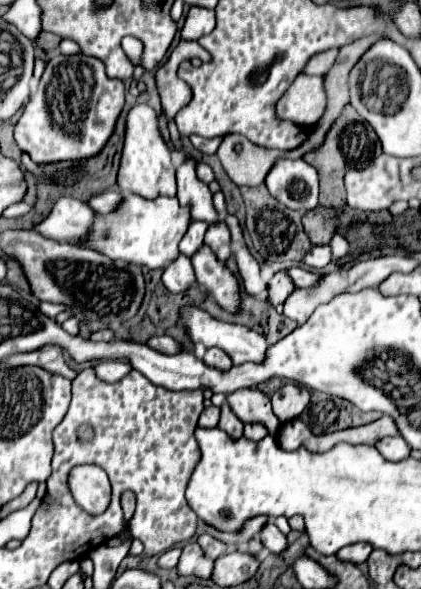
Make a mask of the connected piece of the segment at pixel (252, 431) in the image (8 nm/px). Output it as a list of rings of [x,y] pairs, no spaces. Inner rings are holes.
[[[251,423],[251,425],[245,425],[245,437],[251,439],[251,441],[261,441],[263,437],[267,435],[267,429],[259,423]]]

